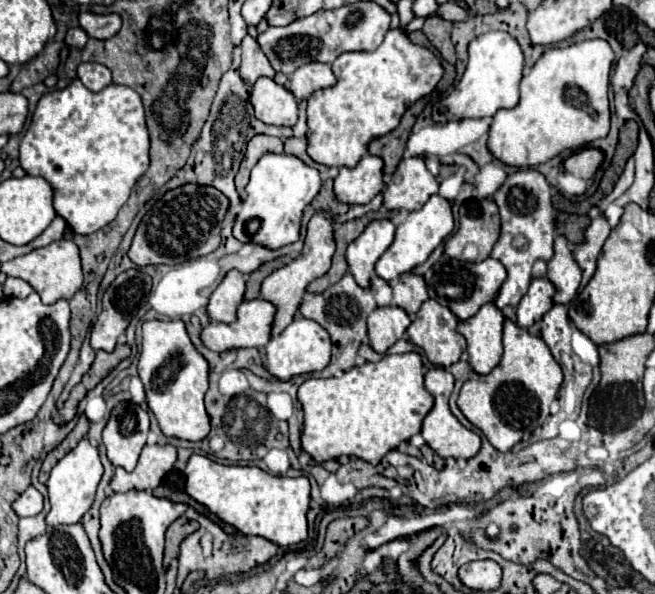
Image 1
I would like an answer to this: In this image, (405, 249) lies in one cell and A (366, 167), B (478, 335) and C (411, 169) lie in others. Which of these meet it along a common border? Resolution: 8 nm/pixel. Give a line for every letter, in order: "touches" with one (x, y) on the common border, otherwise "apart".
A: apart
B: apart
C: touches (425, 202)

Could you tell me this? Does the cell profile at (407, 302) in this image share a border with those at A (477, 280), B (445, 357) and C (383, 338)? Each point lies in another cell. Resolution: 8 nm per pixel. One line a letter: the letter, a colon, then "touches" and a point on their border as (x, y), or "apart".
A: touches (426, 286)
B: touches (419, 308)
C: touches (402, 309)

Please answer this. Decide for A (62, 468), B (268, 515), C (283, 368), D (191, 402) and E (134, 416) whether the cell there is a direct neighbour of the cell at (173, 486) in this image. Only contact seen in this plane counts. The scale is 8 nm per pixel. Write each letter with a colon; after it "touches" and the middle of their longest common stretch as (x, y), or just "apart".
A: apart
B: touches (205, 505)
C: apart
D: apart
E: apart

